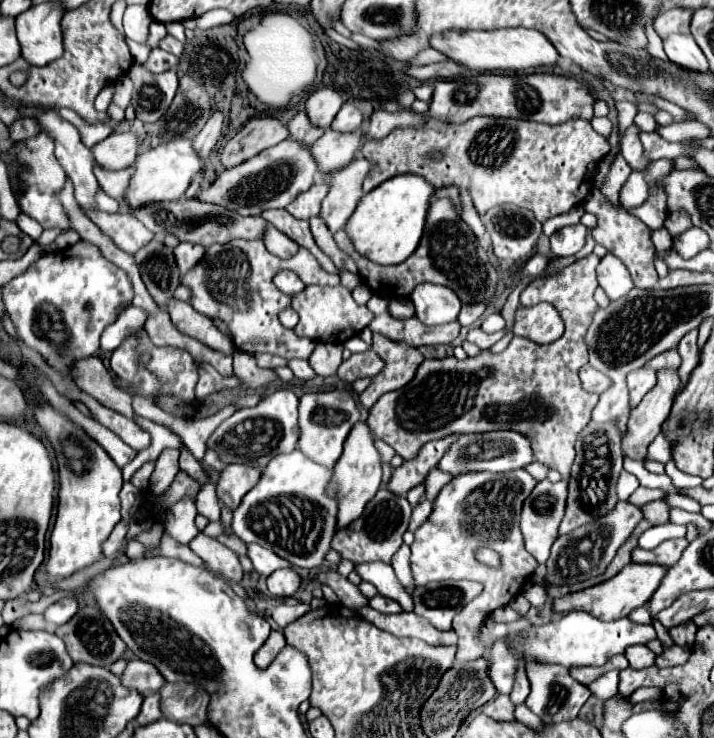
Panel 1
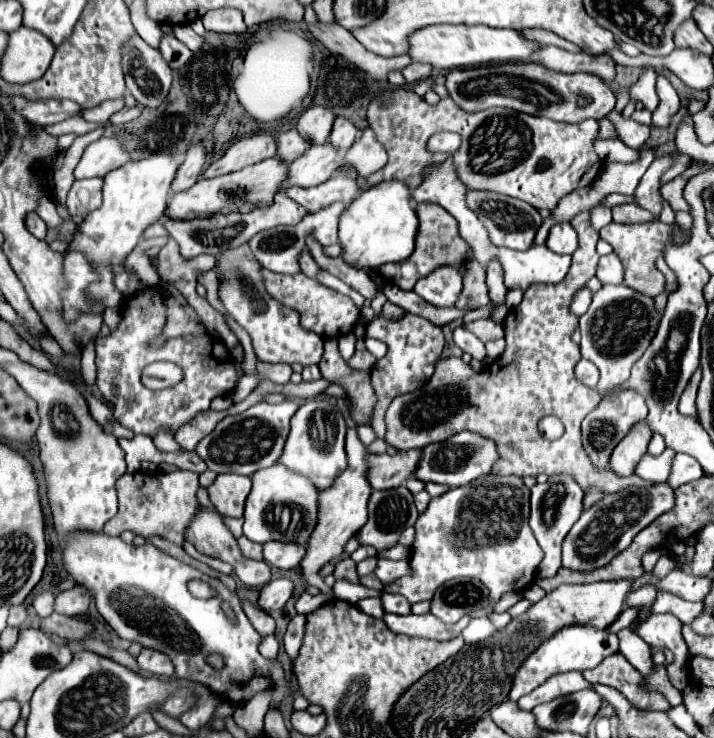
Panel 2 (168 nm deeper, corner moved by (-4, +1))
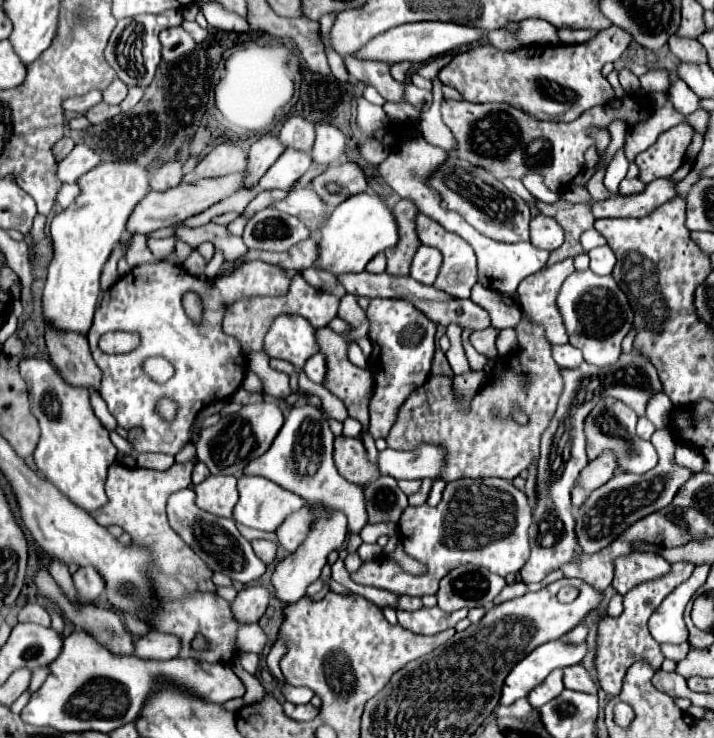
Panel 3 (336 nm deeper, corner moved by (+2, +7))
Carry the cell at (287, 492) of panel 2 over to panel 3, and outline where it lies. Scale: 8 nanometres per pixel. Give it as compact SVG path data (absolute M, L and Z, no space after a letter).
M242 475L238 479L238 491L240 491L240 499L234 507L234 519L246 527L260 529L260 531L274 531L288 515L292 515L304 507L304 501L300 495L296 495L260 475Z

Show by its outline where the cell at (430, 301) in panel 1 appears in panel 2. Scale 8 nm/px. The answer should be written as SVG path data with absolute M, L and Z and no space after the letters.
M438 267L432 275L418 279L414 291L436 307L452 307L462 291L462 277L456 267Z

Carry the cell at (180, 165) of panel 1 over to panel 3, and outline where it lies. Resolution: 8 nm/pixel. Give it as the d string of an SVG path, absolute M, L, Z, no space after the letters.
M134 161L100 163L78 179L82 193L50 225L54 257L42 293L44 317L60 329L88 333L100 295L102 267L116 243L126 235L126 223L134 207L150 191L150 171Z

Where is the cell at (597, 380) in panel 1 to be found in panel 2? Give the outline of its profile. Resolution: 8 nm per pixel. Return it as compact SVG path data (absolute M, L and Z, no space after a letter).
M580 359L580 363L576 363L574 371L576 371L576 379L580 379L580 383L584 383L586 387L596 387L598 371L596 371L594 363L588 363L586 359Z

